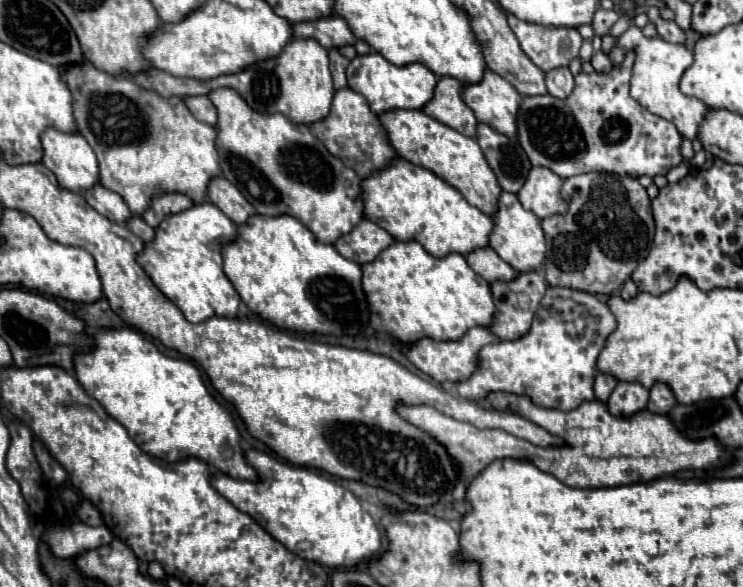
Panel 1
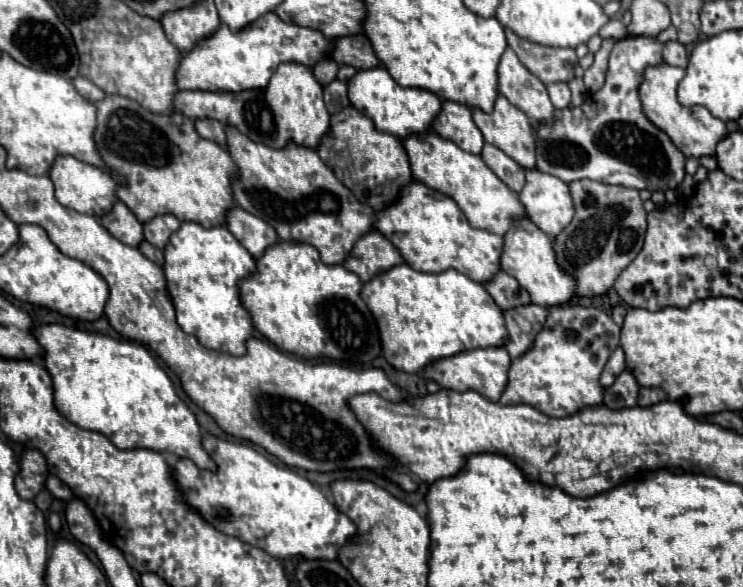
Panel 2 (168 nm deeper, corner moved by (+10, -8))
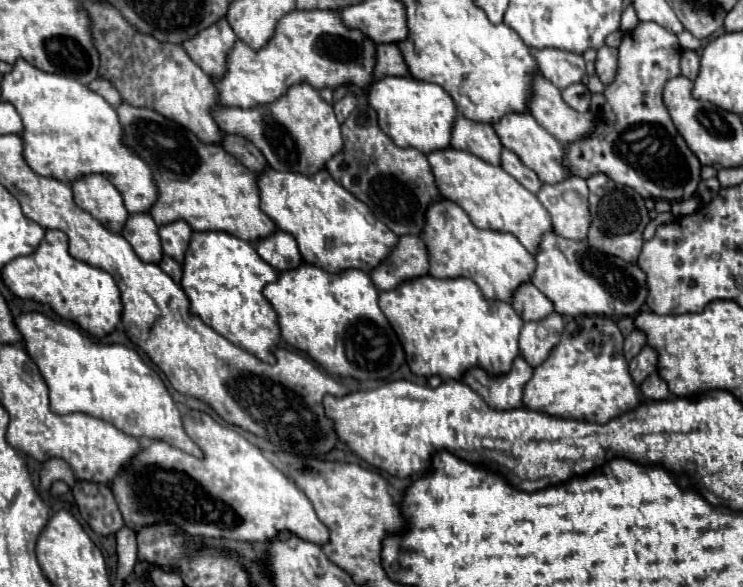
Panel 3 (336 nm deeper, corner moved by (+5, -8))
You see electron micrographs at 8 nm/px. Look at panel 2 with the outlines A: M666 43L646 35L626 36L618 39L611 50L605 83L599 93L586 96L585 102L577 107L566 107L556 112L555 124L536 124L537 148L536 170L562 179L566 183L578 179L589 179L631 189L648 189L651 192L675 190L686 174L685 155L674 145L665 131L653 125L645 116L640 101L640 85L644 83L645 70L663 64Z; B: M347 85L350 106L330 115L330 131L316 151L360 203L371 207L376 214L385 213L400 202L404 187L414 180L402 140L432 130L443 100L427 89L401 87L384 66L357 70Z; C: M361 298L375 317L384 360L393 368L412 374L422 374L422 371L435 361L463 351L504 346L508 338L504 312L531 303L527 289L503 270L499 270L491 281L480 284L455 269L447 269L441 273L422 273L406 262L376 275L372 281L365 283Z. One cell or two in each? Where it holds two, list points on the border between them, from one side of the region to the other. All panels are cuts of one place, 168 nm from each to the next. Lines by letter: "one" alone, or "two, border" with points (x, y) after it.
A: one
B: two, border (350, 106), (361, 110), (377, 129), (393, 134), (401, 140)
C: two, border (484, 284), (483, 286), (488, 294), (503, 312)

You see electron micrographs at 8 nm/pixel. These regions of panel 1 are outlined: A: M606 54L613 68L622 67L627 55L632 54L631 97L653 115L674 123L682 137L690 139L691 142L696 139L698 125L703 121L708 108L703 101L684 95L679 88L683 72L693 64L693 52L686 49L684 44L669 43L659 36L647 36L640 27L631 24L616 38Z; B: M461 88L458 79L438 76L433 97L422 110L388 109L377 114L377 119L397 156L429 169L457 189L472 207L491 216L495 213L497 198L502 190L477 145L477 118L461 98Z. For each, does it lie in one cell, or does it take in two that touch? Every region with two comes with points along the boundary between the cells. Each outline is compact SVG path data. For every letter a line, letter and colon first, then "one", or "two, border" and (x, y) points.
A: one
B: two, border (422, 110), (444, 124), (474, 138)

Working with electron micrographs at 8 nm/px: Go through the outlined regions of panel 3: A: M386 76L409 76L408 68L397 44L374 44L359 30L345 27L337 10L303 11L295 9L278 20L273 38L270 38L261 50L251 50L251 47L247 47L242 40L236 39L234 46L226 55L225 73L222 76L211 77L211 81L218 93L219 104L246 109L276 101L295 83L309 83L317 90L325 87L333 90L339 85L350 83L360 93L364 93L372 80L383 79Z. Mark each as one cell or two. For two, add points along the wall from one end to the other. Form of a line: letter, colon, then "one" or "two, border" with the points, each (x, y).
A: two, border (376, 44), (375, 61), (372, 67), (372, 75), (375, 78)

